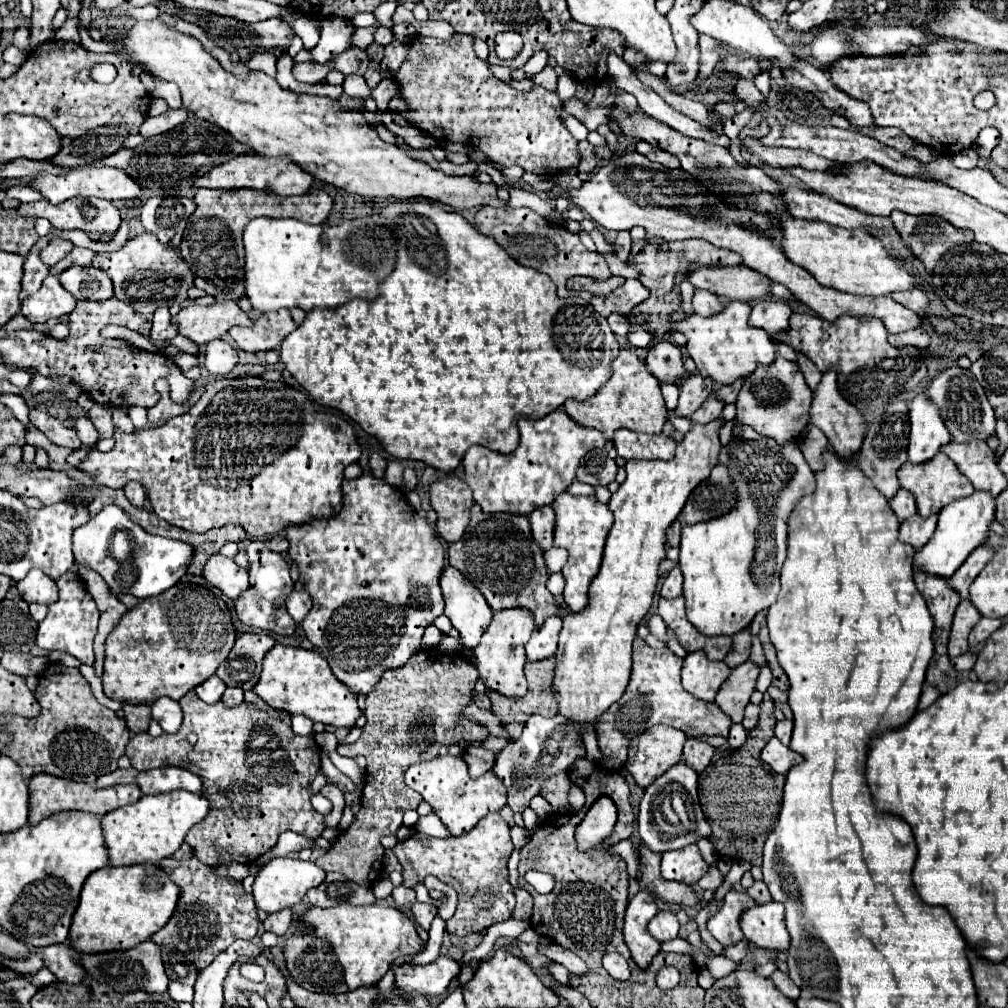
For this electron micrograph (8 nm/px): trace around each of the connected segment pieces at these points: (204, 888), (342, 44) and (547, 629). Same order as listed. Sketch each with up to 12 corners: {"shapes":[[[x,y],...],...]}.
{"shapes":[[[195,856],[159,866],[181,888],[151,936],[203,970],[257,934],[241,882]],[[345,18],[323,20],[321,42],[293,62],[327,62],[349,48],[353,26]],[[551,616],[527,642],[527,660],[545,660],[557,650],[561,618]]]}

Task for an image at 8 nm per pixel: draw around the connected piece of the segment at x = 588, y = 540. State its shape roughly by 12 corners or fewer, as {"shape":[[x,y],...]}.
{"shape":[[561,492],[553,546],[571,612],[587,604],[613,514],[595,496]]}

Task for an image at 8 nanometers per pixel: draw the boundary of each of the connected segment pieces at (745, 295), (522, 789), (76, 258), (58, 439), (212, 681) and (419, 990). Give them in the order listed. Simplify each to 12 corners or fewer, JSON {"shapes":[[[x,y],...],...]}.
{"shapes":[[[747,266],[699,268],[695,288],[729,300],[771,296],[771,280]],[[531,716],[497,756],[513,812],[585,756],[577,724]],[[73,248],[51,268],[53,276],[69,266],[91,266],[93,250]],[[31,410],[33,426],[57,446],[81,446],[75,430],[45,410]],[[217,676],[195,688],[203,702],[221,700],[225,686]],[[439,956],[427,966],[393,968],[395,986],[407,994],[439,996],[461,964]]]}

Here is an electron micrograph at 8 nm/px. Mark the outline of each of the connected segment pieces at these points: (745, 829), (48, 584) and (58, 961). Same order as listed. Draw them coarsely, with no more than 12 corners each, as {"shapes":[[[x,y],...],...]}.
{"shapes":[[[765,692],[747,742],[699,776],[723,858],[755,858],[773,830],[785,776],[759,758],[773,738]],[[31,570],[17,582],[25,602],[49,606],[59,598],[55,580]],[[57,944],[35,952],[57,980],[77,984],[87,974],[73,962],[69,946]]]}

